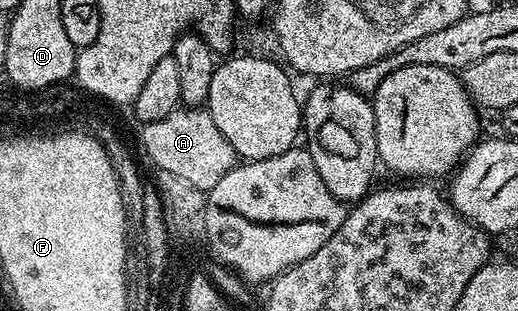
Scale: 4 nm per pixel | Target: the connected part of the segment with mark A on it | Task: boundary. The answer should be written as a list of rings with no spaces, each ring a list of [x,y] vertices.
[[[181,106],[167,112],[161,120],[151,120],[139,130],[140,144],[145,154],[157,164],[157,169],[161,173],[177,175],[195,188],[207,190],[218,186],[218,181],[226,178],[228,171],[238,163],[234,146],[226,142],[222,130],[214,126],[214,118],[210,118],[203,107]]]

